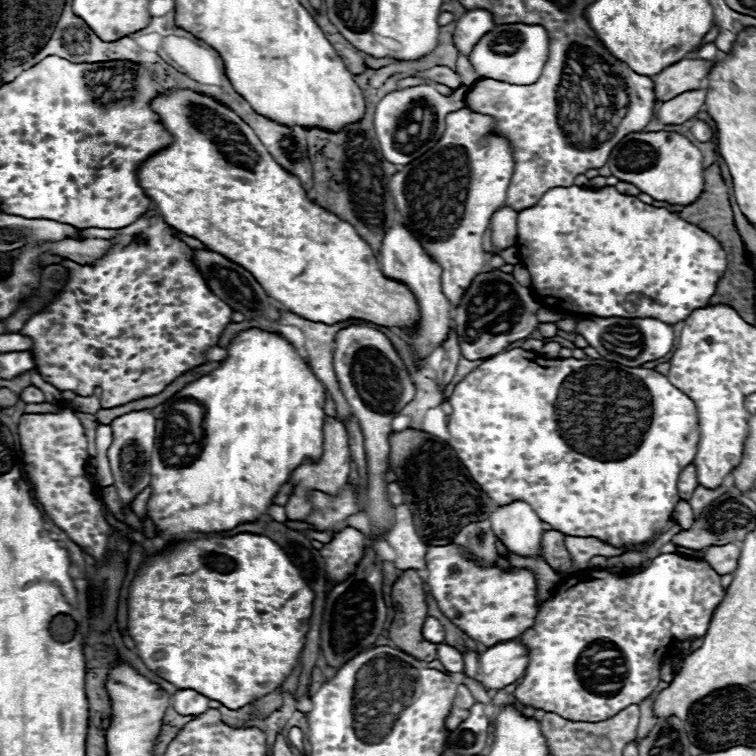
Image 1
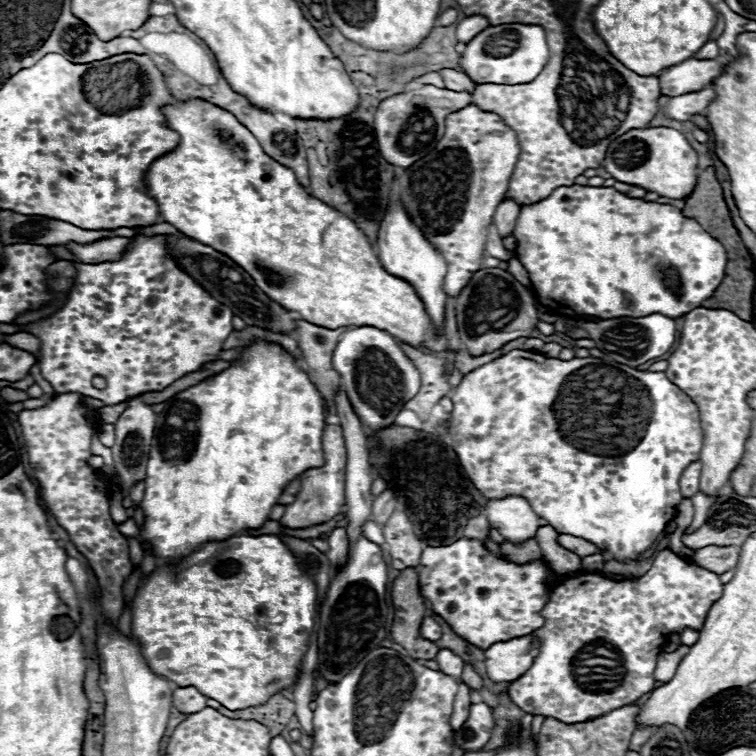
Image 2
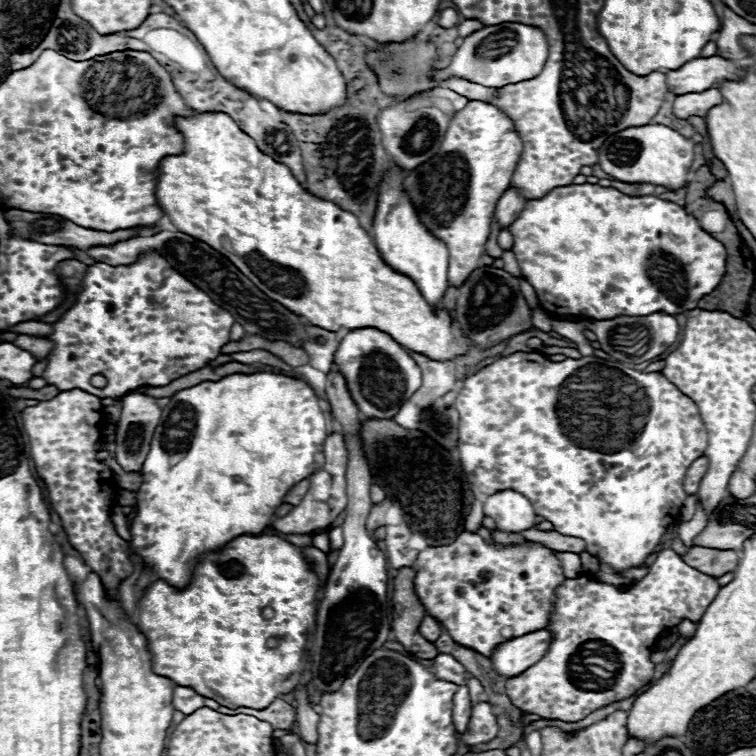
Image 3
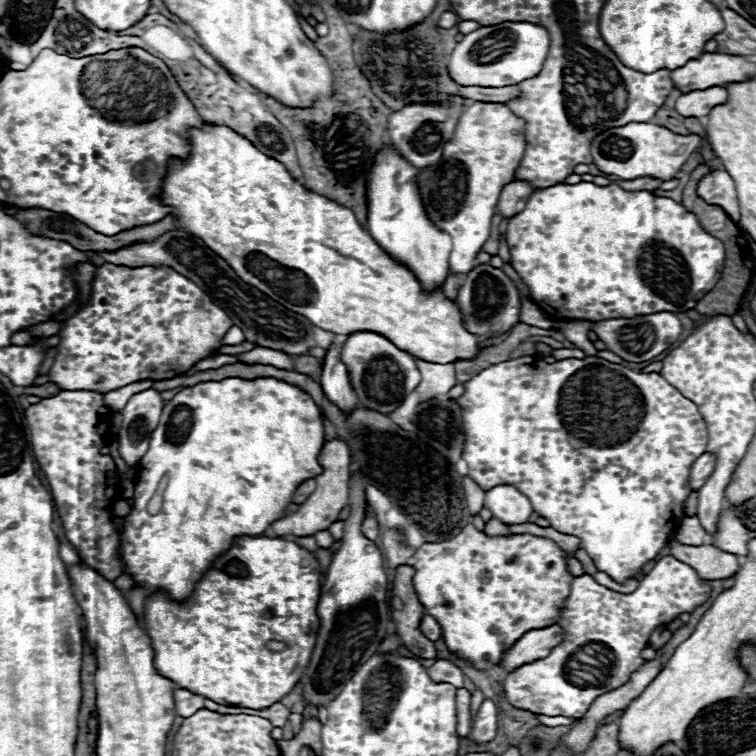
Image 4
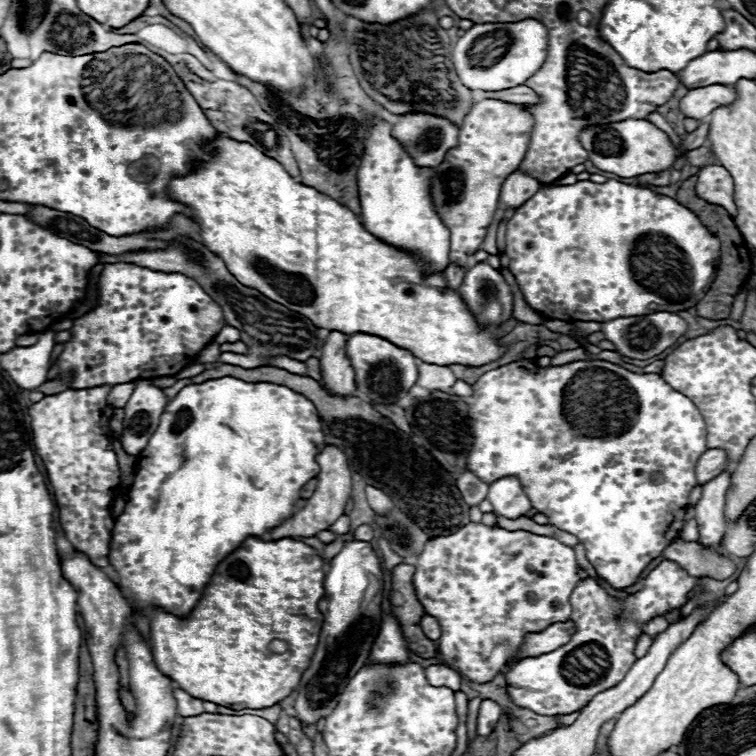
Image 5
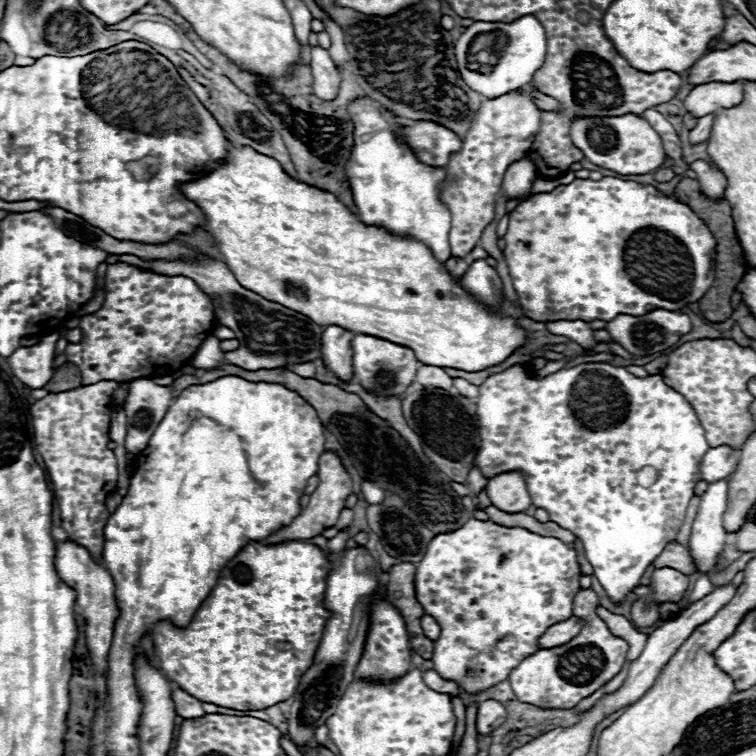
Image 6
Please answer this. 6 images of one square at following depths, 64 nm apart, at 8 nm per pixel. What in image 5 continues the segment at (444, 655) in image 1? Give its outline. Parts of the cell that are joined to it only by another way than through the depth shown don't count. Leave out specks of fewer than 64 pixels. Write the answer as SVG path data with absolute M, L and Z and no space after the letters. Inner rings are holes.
M434 664L426 668L428 674L428 682L432 682L432 686L452 686L452 690L460 690L462 678L456 670L444 666L444 664Z

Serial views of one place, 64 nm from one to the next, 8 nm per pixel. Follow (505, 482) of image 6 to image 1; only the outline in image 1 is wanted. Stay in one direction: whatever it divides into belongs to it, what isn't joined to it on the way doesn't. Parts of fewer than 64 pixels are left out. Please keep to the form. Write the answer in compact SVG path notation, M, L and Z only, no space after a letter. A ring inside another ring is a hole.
M512 502L490 514L496 538L518 556L542 556L542 520L526 502Z

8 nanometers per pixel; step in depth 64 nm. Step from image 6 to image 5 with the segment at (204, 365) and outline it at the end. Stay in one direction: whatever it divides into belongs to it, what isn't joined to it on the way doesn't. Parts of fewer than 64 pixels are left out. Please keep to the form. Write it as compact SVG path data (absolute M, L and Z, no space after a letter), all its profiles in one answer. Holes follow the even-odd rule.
M212 342L212 344L208 344L202 352L200 352L200 356L198 356L198 362L216 362L218 360L218 356L220 356L220 346L216 344L216 342Z

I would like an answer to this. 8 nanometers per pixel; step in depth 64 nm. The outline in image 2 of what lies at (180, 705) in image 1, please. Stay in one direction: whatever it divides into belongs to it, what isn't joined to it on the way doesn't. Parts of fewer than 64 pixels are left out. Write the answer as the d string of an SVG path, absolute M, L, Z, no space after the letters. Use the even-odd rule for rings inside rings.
M188 686L188 688L176 688L174 690L174 708L182 714L194 714L206 708L206 696L202 696L196 688Z

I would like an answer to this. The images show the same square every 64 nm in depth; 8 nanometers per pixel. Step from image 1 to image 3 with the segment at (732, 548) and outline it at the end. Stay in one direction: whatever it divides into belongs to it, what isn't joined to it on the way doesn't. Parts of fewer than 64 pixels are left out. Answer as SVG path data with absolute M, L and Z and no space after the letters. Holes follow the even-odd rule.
M692 546L684 562L704 574L712 574L714 578L724 576L726 572L734 572L738 566L738 552L736 550L718 550L718 548L704 548Z

